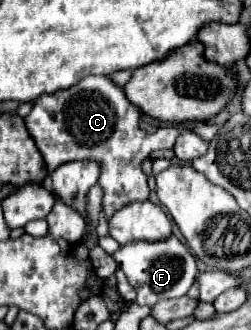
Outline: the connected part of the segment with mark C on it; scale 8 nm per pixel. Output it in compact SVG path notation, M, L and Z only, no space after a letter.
M88 75L66 91L38 97L32 111L24 117L24 123L48 171L54 171L62 163L84 159L92 159L100 165L100 187L104 189L102 205L110 217L112 211L118 211L118 207L126 203L148 199L148 177L142 171L142 161L150 151L170 149L180 135L180 129L174 127L148 133L140 127L140 117L140 107L128 101L124 89L118 87L112 77Z

